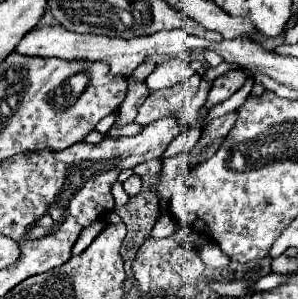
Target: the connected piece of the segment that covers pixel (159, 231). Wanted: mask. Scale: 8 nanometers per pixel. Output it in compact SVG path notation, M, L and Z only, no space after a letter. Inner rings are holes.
M163 215L163 217L157 221L157 225L153 227L151 237L167 237L167 235L173 235L173 231L175 231L175 221L173 221L173 217L171 217L171 215Z

